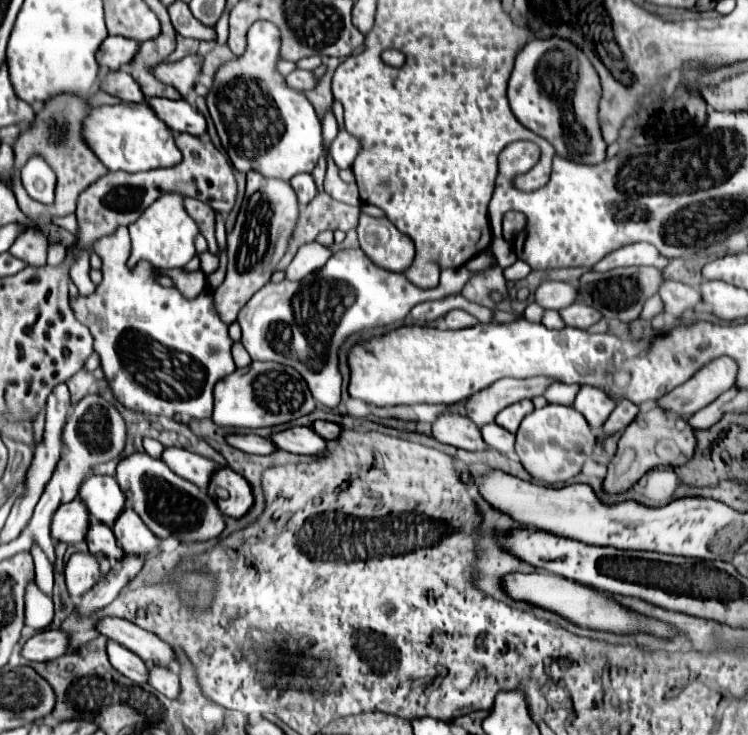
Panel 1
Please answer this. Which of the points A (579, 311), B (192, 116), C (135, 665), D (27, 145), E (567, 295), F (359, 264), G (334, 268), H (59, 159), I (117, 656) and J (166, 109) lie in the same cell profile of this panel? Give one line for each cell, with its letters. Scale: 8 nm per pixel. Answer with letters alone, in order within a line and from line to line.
A
B J
C I
D H
E
F G

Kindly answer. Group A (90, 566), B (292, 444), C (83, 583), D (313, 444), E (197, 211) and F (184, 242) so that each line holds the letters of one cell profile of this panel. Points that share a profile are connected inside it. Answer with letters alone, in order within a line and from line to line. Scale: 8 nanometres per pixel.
A C
B D
E
F

